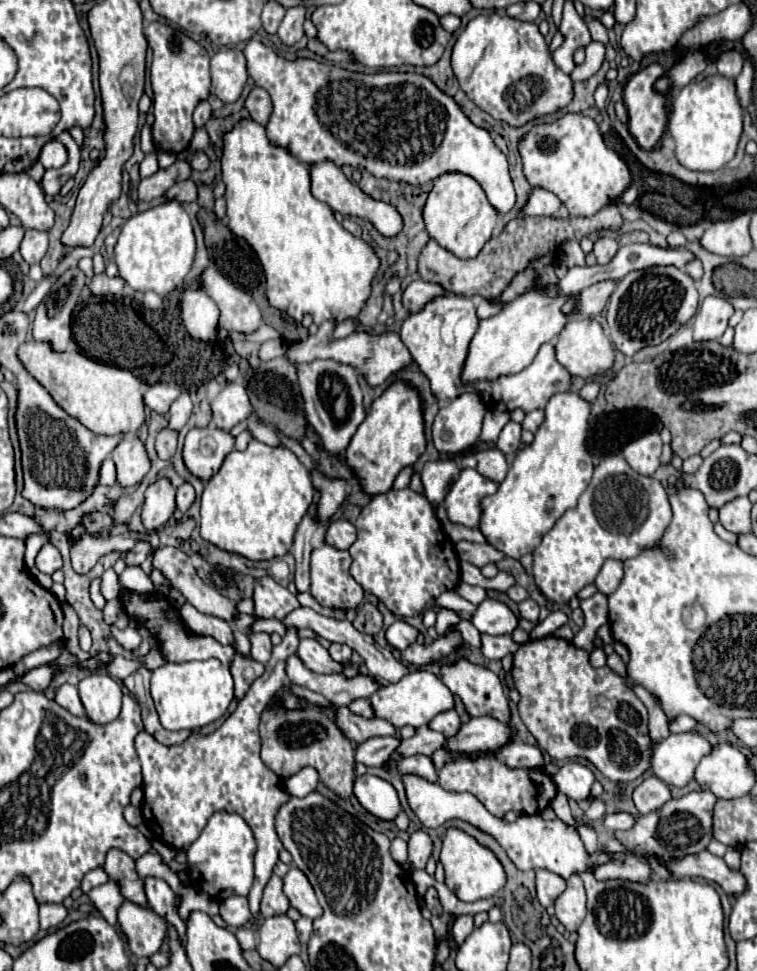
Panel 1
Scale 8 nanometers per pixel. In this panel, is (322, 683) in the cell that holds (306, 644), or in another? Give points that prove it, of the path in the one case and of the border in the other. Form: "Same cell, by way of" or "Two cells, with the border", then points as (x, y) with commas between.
Two cells, with the border (296, 653), (298, 658), (304, 663), (304, 666), (314, 672), (345, 672), (346, 676), (352, 677), (357, 674), (357, 669)

